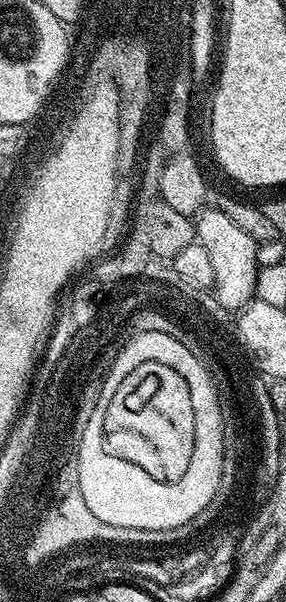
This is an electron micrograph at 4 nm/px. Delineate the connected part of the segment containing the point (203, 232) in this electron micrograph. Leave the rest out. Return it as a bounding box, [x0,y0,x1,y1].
[194,208,260,312]

